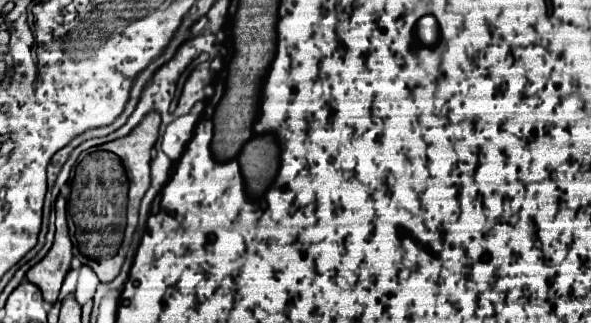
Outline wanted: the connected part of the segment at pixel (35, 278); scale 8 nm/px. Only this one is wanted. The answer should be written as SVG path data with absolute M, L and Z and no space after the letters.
M59 197L55 203L57 211L57 233L55 233L55 243L45 255L43 261L39 261L35 267L27 271L27 281L37 285L43 293L43 299L47 303L55 303L59 297L59 289L63 285L63 279L67 271L71 269L71 239L69 239L69 229L67 229L67 219L65 219L65 199Z

